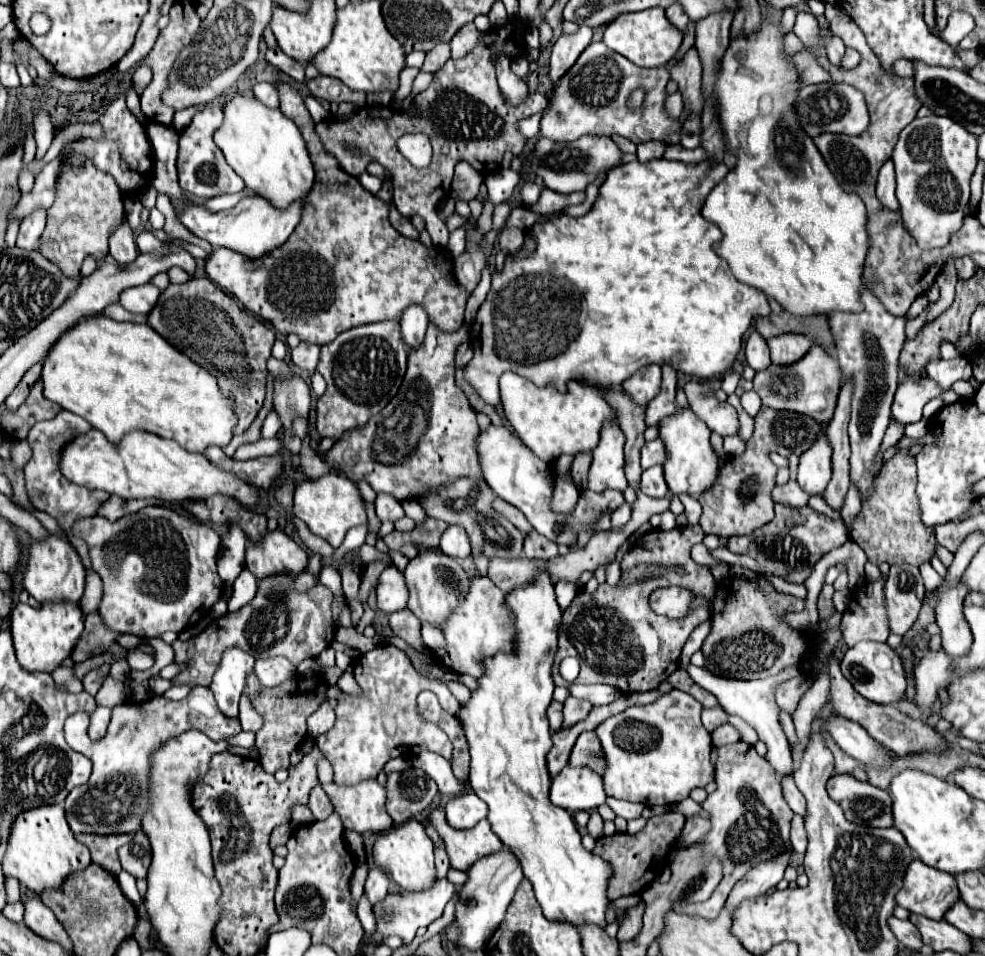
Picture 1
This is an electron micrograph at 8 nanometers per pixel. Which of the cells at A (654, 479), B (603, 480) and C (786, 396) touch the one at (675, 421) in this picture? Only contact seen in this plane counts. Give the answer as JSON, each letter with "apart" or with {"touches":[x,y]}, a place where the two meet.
{"A":{"touches":[665,479]},"B":"apart","C":"apart"}

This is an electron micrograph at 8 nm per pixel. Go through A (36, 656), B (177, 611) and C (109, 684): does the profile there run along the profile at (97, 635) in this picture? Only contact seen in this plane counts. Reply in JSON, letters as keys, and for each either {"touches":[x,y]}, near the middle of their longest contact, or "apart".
{"A":{"touches":[79,637]},"B":{"touches":[106,624]},"C":"apart"}

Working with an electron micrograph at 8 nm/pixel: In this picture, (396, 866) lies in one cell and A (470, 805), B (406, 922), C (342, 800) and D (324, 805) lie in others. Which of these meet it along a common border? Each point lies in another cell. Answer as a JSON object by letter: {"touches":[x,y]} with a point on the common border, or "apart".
{"A":"apart","B":{"touches":[416,891]},"C":{"touches":[386,830]},"D":"apart"}

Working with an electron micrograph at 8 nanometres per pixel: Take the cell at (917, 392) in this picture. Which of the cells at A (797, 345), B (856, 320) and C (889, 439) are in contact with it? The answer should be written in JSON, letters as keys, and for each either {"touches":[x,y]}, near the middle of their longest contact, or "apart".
{"A":"apart","B":{"touches":[893,401]},"C":{"touches":[899,421]}}

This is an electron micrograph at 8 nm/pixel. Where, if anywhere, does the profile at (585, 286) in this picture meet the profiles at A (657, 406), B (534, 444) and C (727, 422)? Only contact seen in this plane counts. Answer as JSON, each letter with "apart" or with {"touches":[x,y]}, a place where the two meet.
{"A":{"touches":[671,366]},"B":{"touches":[543,385]},"C":{"touches":[695,378]}}

